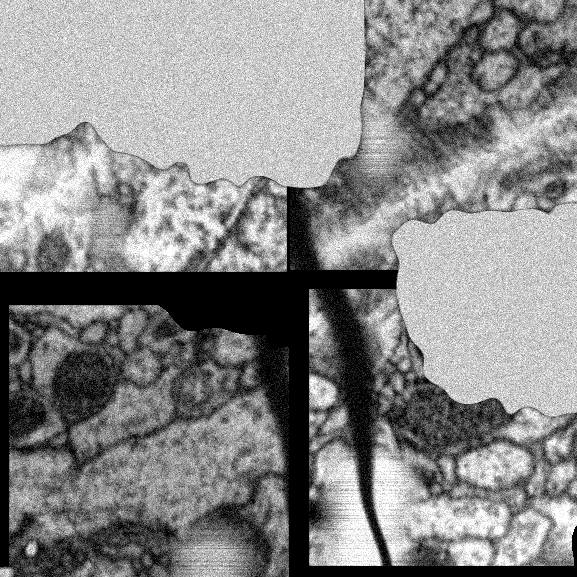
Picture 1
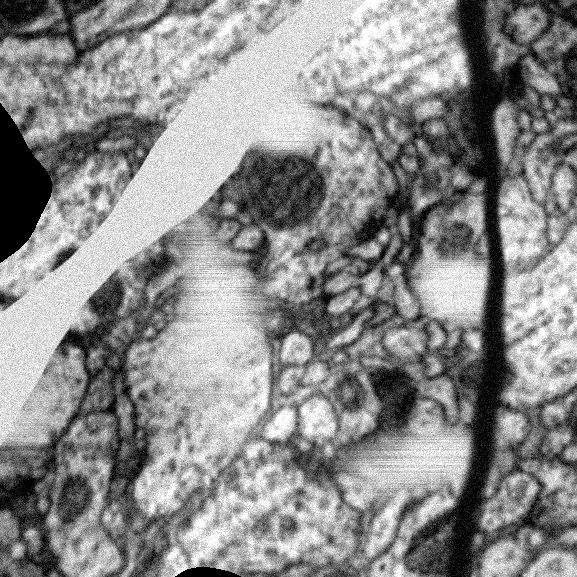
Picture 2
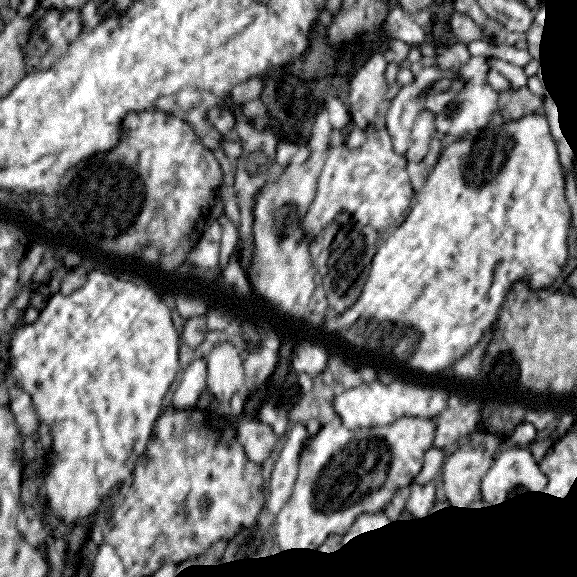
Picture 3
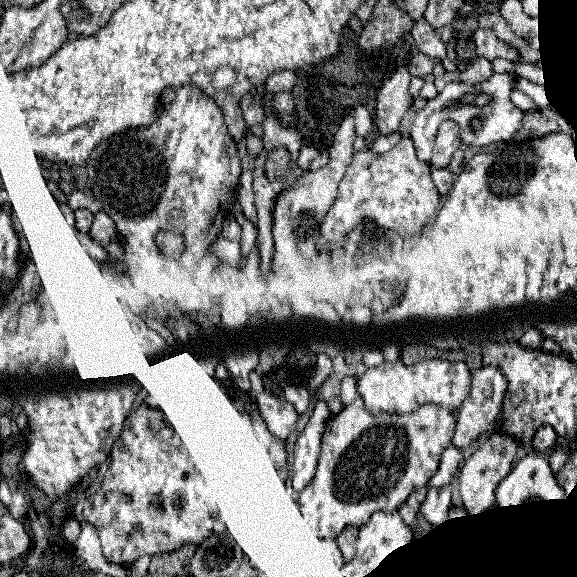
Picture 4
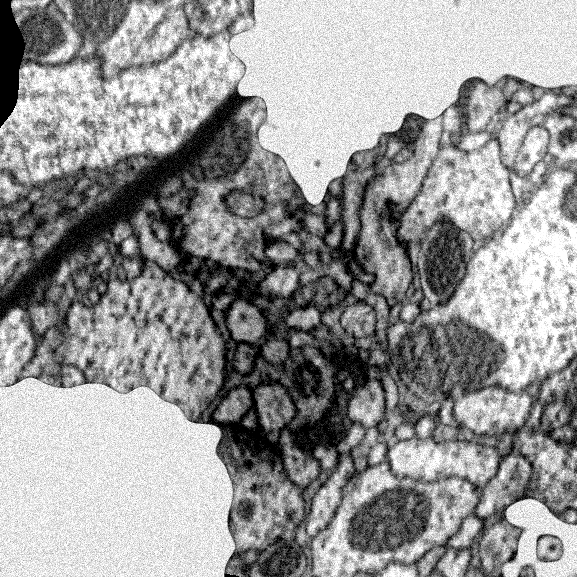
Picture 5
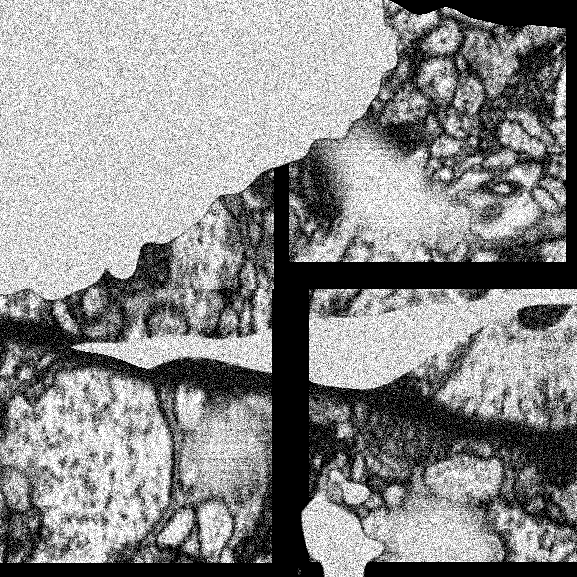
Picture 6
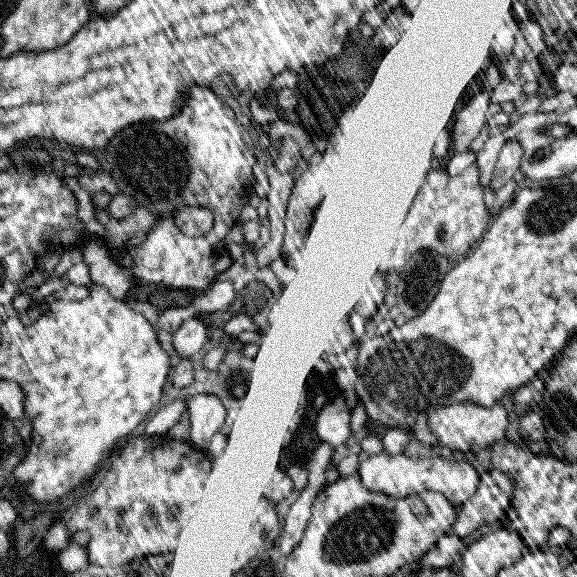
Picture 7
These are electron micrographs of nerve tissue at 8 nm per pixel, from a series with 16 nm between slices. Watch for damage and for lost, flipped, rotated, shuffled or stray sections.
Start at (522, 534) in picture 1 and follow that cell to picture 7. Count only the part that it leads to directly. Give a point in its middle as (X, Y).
(485, 508)

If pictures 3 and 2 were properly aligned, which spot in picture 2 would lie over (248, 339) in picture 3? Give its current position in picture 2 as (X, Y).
(344, 398)

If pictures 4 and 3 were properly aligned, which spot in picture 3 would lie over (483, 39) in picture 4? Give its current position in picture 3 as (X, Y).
(459, 22)

